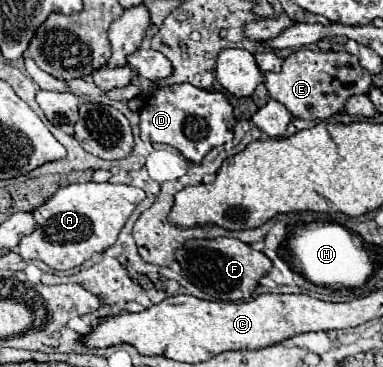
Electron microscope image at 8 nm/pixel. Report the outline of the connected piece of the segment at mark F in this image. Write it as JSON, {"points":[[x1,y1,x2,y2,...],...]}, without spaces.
{"points":[[193,238,187,240,177,252,175,258,181,266,183,276,201,288,205,294,213,296,215,300,251,300,253,290,259,284,259,278,271,270,271,260,263,254,253,250,249,244,237,238]]}

